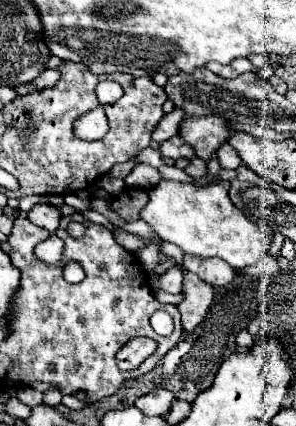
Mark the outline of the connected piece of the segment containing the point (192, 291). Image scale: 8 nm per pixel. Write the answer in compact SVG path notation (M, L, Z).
M184 271L182 293L184 293L184 299L176 307L182 313L182 327L186 331L192 331L204 321L214 299L214 287L198 279L194 273Z

